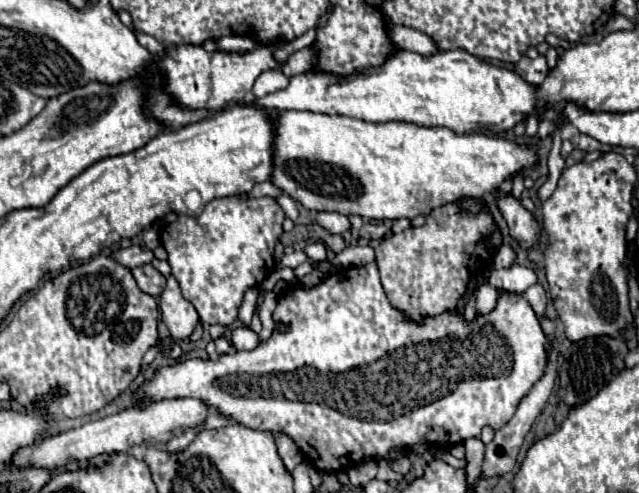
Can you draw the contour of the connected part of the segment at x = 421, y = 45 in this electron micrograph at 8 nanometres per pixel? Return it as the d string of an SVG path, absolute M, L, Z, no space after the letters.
M391 27L391 39L395 43L395 47L405 49L405 51L415 51L421 55L433 55L439 51L439 47L435 45L435 41L417 31L417 29L409 29L409 27Z

